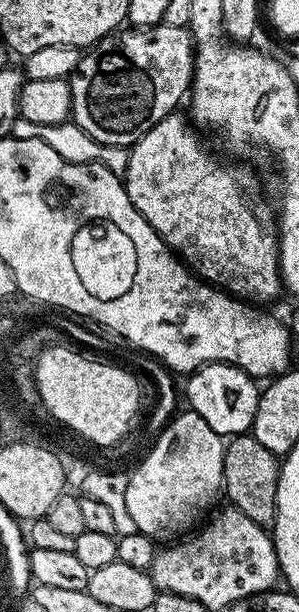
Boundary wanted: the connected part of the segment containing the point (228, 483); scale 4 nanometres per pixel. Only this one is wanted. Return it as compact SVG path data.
M247 432L231 437L227 446L222 450L222 488L224 498L227 498L229 505L235 510L244 512L248 520L256 524L270 528L274 525L274 513L278 510L278 472L280 469L279 455L268 452L260 440L256 440L253 433Z

